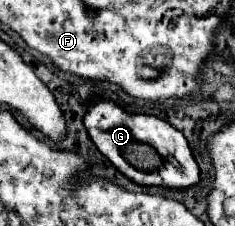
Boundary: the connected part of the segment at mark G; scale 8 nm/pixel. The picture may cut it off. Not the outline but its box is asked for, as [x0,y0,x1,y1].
[84,99,200,189]

